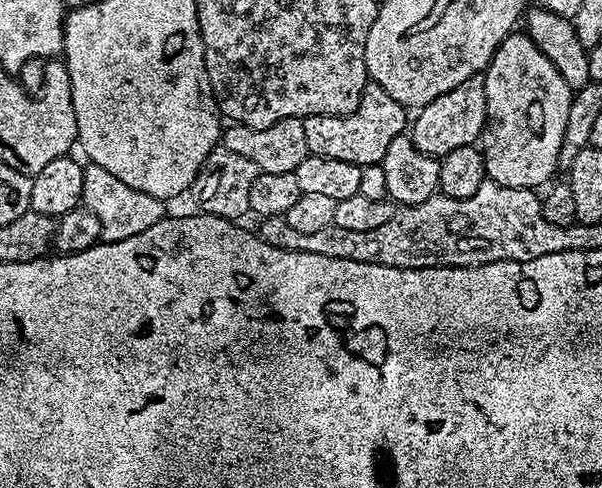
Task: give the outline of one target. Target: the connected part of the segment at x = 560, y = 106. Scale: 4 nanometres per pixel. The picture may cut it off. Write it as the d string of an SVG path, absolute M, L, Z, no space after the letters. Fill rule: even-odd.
M512 33L498 46L484 72L486 126L480 143L484 148L489 182L501 183L508 187L538 185L534 183L546 185L551 182L550 171L559 170L560 167L560 141L564 141L564 125L568 125L571 94L571 87L564 81L556 65L548 61L548 57L533 43L529 35Z

